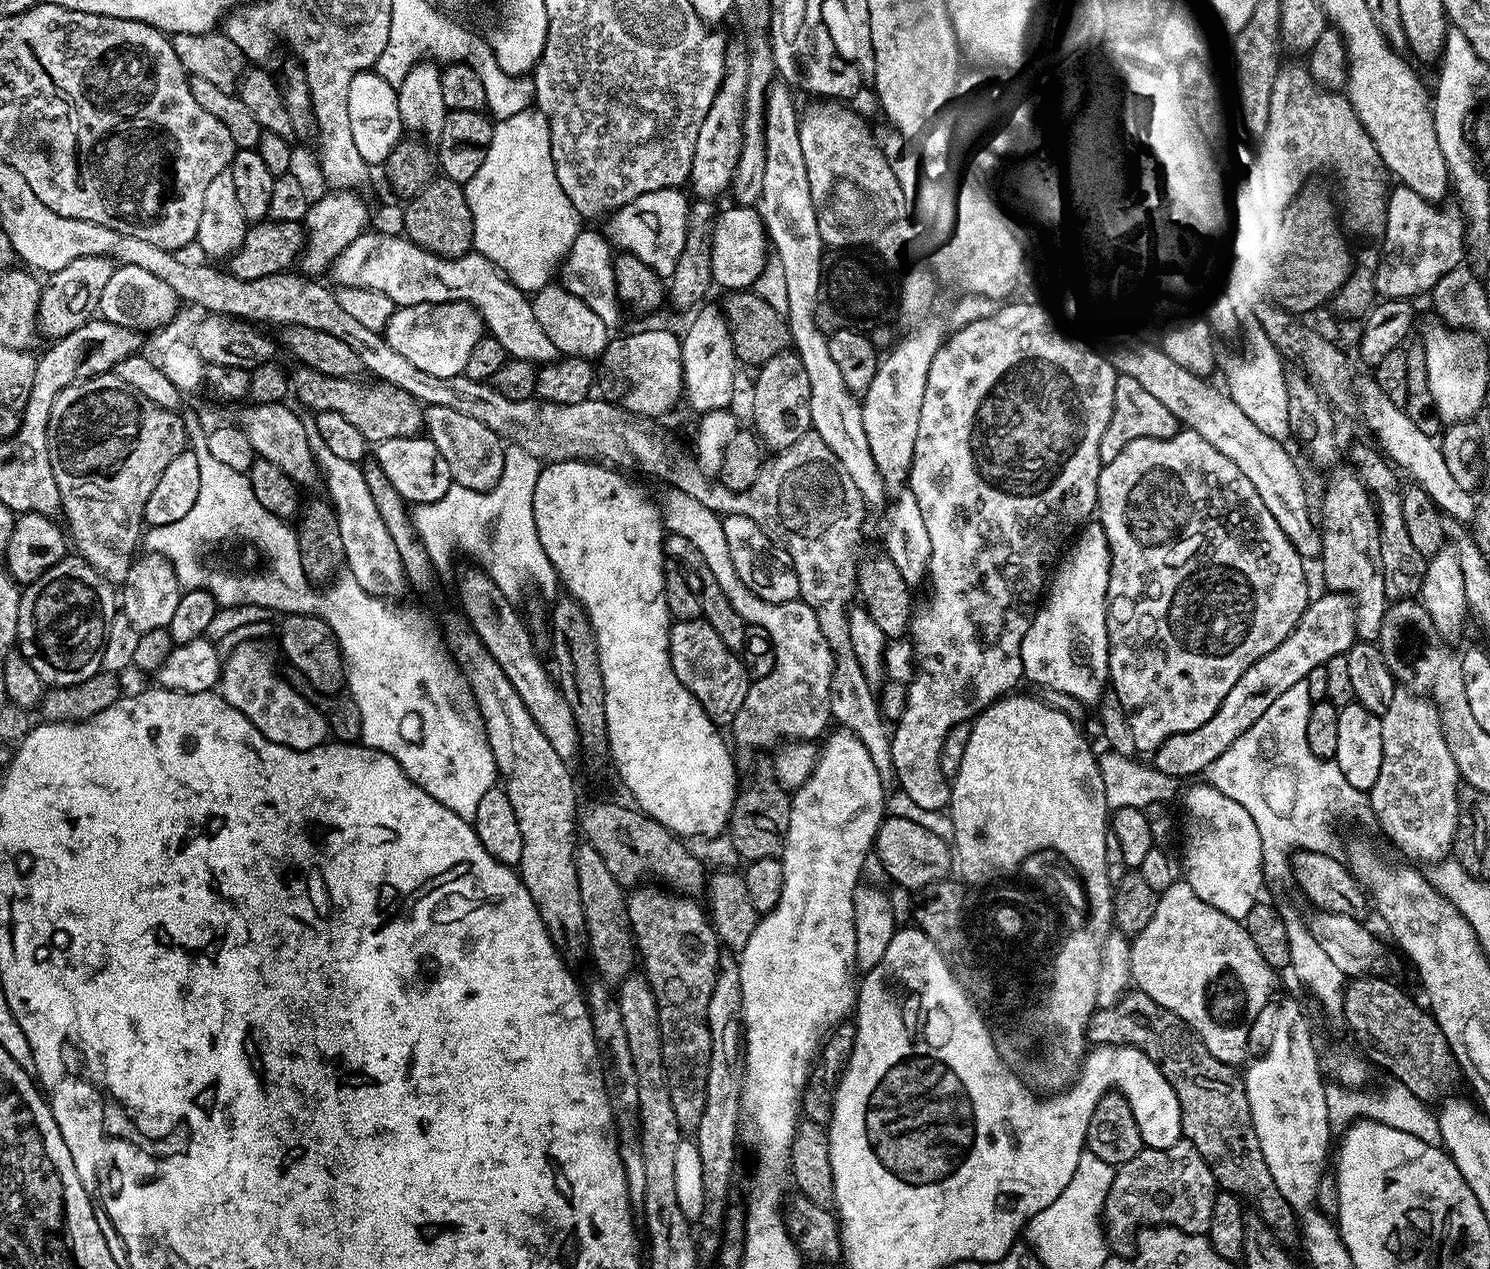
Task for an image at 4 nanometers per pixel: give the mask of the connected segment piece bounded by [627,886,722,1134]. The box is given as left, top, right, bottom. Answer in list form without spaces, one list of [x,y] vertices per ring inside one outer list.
[[[648,886],[637,887],[627,897],[628,926],[632,929],[636,951],[642,961],[643,975],[647,976],[658,1002],[658,1022],[662,1030],[662,1062],[666,1066],[670,1102],[674,1102],[674,1114],[678,1117],[681,1133],[692,1134],[702,1122],[702,1112],[706,1110],[706,1078],[710,1074],[708,1007],[710,996],[714,994],[716,975],[720,969],[722,945],[716,939],[711,919],[703,907],[700,909],[692,901],[695,899],[684,894],[669,894],[660,886],[644,887]]]

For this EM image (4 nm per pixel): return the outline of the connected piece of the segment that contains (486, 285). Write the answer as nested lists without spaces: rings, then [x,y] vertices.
[[[365,230],[350,246],[346,246],[346,250],[342,250],[342,254],[338,254],[332,263],[330,276],[337,280],[340,288],[374,290],[378,294],[386,294],[386,298],[401,308],[461,300],[483,318],[485,329],[502,342],[511,359],[525,360],[537,366],[557,359],[554,342],[546,338],[542,326],[538,326],[538,318],[534,318],[531,299],[514,286],[495,264],[475,250],[451,260],[430,250],[422,250],[422,246],[403,234],[394,236]]]

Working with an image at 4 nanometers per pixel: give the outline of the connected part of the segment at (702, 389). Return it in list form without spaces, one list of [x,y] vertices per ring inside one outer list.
[[[703,308],[695,313],[697,316],[692,320],[692,328],[696,332],[712,332],[712,348],[704,340],[696,340],[693,344],[687,338],[680,341],[684,367],[684,396],[692,403],[696,414],[714,411],[716,408],[728,408],[732,404],[730,402],[736,392],[736,368],[738,369],[736,351],[721,309]]]

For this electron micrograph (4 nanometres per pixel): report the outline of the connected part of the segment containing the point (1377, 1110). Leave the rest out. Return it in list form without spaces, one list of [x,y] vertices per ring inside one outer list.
[[[1392,1082],[1389,1083],[1389,1087],[1384,1092],[1376,1092],[1370,1090],[1371,1088],[1363,1089],[1350,1089],[1343,1085],[1330,1084],[1325,1087],[1326,1094],[1326,1112],[1328,1126],[1331,1131],[1342,1132],[1349,1125],[1356,1123],[1357,1120],[1366,1119],[1372,1121],[1382,1122],[1383,1125],[1393,1126],[1394,1129],[1404,1130],[1407,1133],[1414,1134],[1415,1137],[1422,1138],[1424,1142],[1430,1142],[1431,1145],[1439,1147],[1442,1144],[1441,1140],[1441,1128],[1439,1117],[1432,1111],[1427,1103],[1417,1098],[1416,1095],[1410,1093],[1410,1090],[1406,1089],[1406,1086]]]

